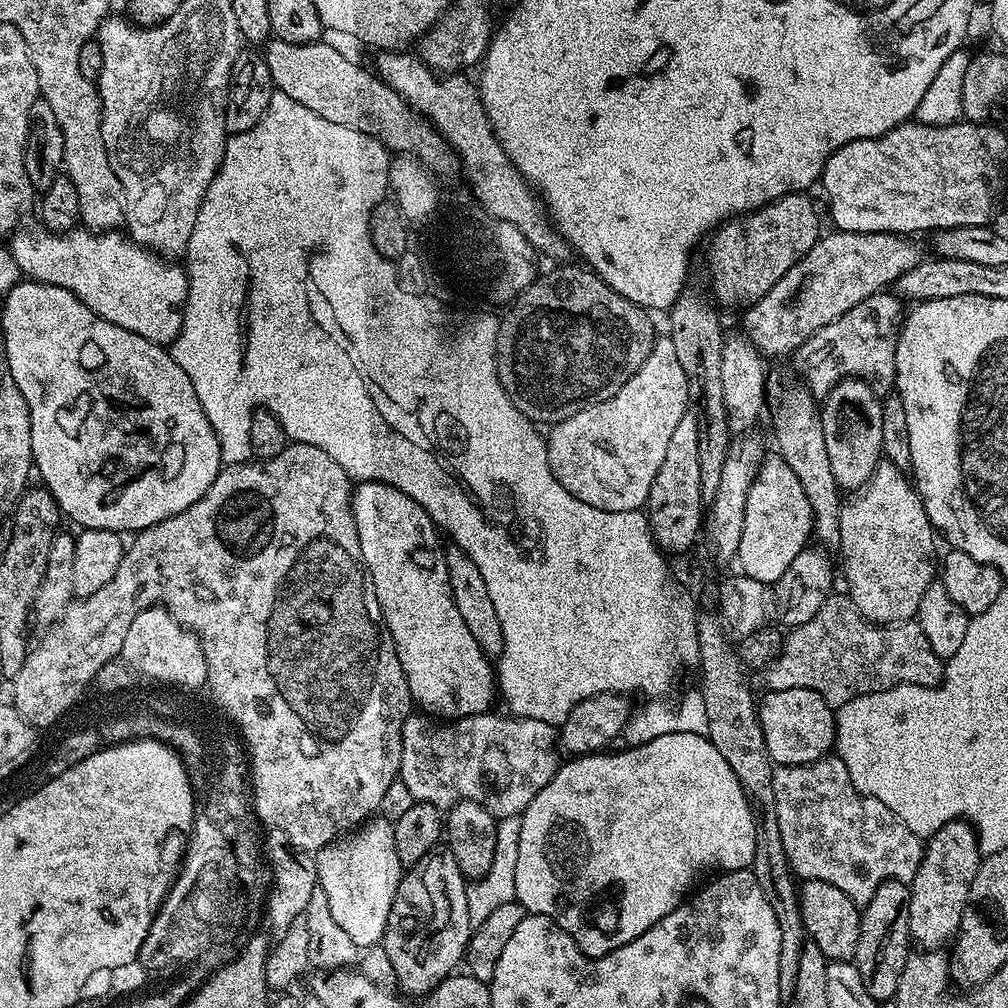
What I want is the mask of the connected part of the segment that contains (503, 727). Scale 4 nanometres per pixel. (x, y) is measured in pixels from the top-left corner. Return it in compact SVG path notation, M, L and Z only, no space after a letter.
M489 710L487 712L483 712L478 716L462 716L459 717L451 723L448 722L437 722L433 717L427 714L410 714L406 718L406 722L402 726L402 762L400 763L400 774L399 779L406 786L406 790L410 792L412 795L413 801L422 803L422 804L433 804L436 808L441 810L448 810L452 807L452 805L458 803L460 800L477 800L481 799L480 791L484 788L484 751L487 748L501 748L504 751L504 760L508 763L508 768L512 771L512 781L509 782L508 785L505 786L504 789L501 790L500 793L496 796L496 801L491 802L490 808L492 812L495 813L497 817L506 817L506 816L519 816L521 813L527 810L527 807L530 806L531 800L534 798L536 794L552 778L554 778L557 769L558 769L558 761L556 762L556 752L558 753L558 732L555 727L551 724L547 724L546 722L538 722L534 718L526 718L525 716L513 716L511 714L503 714L504 716L495 716L495 711Z

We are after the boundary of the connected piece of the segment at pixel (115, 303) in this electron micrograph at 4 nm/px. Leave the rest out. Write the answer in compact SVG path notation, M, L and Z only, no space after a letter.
M21 226L11 233L10 251L14 262L20 268L21 277L37 280L40 284L53 284L54 286L62 286L66 290L70 290L79 300L88 307L95 316L99 316L101 320L106 322L114 322L114 326L122 326L122 330L130 330L134 334L138 334L142 338L146 338L150 342L161 346L171 345L173 340L178 338L178 334L182 330L182 322L184 321L184 303L188 297L188 273L183 267L180 268L179 263L165 262L154 252L149 252L147 248L132 241L123 231L113 230L111 232L94 232L91 230L72 230L65 234L60 230L49 230L43 226L35 226L36 228L27 228Z

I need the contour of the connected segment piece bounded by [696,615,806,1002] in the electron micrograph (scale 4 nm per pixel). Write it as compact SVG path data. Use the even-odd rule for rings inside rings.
M701 615L696 626L696 637L700 643L698 689L704 696L709 719L707 737L718 750L718 754L722 754L726 762L730 762L730 770L734 770L734 778L738 778L748 799L750 814L754 818L756 837L750 871L755 874L758 886L762 886L766 902L770 902L770 910L774 910L774 918L778 918L782 934L778 958L778 986L781 1001L790 1002L794 998L794 986L798 982L798 958L806 939L798 880L788 865L786 846L782 846L782 834L778 834L778 810L774 806L774 765L766 750L766 738L762 738L758 700L755 695L752 697L752 692L748 689L749 673L740 661L739 651L726 635L725 629L713 617L712 620Z

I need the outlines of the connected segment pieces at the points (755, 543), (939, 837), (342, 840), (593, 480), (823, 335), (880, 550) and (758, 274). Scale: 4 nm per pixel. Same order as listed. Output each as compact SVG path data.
M772 454L766 460L755 469L752 485L746 494L742 536L734 556L740 559L739 571L743 575L765 586L772 586L782 578L782 574L786 574L786 570L790 570L794 558L798 558L798 554L809 547L814 533L810 498L806 498L802 482L794 478L794 470L786 466L780 455Z
M965 819L952 820L927 837L924 857L910 882L912 901L908 934L917 949L943 949L943 944L959 933L962 914L968 905L970 882L974 882L974 874L978 874L981 859L976 829Z
M383 818L369 819L355 830L343 836L337 836L324 848L319 848L314 853L314 859L316 861L316 883L326 894L326 902L330 904L330 914L334 916L338 926L346 930L346 934L361 950L372 944L381 943L402 875L398 850L394 846L393 821Z
M670 338L657 339L646 362L642 362L640 369L625 382L618 394L586 406L586 410L566 418L560 424L551 425L549 432L552 433L547 433L546 443L554 478L558 478L558 482L566 486L574 498L598 510L641 511L648 503L650 486L654 486L658 469L666 459L666 449L674 435L674 429L689 411L688 403L688 378L682 370L682 362L678 362L674 342Z
M888 290L875 292L870 298L858 302L858 306L846 310L846 314L842 314L842 318L822 326L822 330L815 332L795 352L794 361L796 360L797 368L795 371L799 373L803 383L807 384L808 389L812 391L812 395L817 398L824 398L837 383L847 380L849 377L864 380L880 398L889 395L896 386L896 347L898 346L900 326L905 312L905 305L899 296Z
M881 462L877 465L872 477L856 497L858 497L857 500L852 500L849 504L847 501L840 509L840 547L838 555L844 559L844 580L848 583L846 595L852 601L852 605L856 607L857 612L864 619L872 621L873 624L899 624L905 620L911 620L918 610L918 602L922 602L922 594L926 594L926 586L930 586L934 582L934 568L932 572L932 536L934 537L934 529L932 523L928 520L922 498L919 492L916 491L913 481L906 475L905 469L895 468L893 464L887 462Z
M791 192L753 212L724 221L715 229L708 248L708 272L712 275L710 292L715 303L728 308L755 304L790 266L797 264L816 245L821 235L820 216L804 192Z

